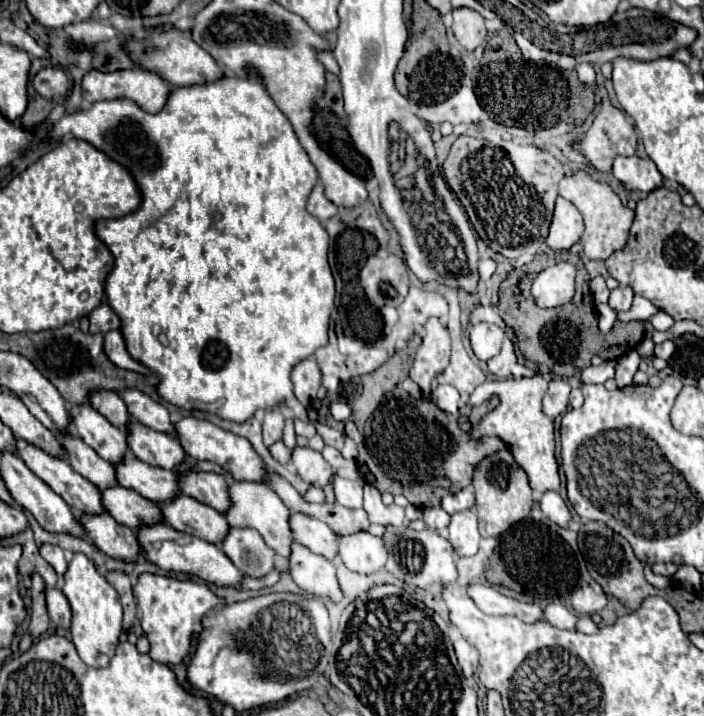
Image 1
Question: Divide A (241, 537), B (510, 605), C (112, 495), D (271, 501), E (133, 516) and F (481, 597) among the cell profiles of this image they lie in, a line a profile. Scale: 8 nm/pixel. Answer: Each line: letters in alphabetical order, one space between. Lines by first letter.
A
B F
C E
D

